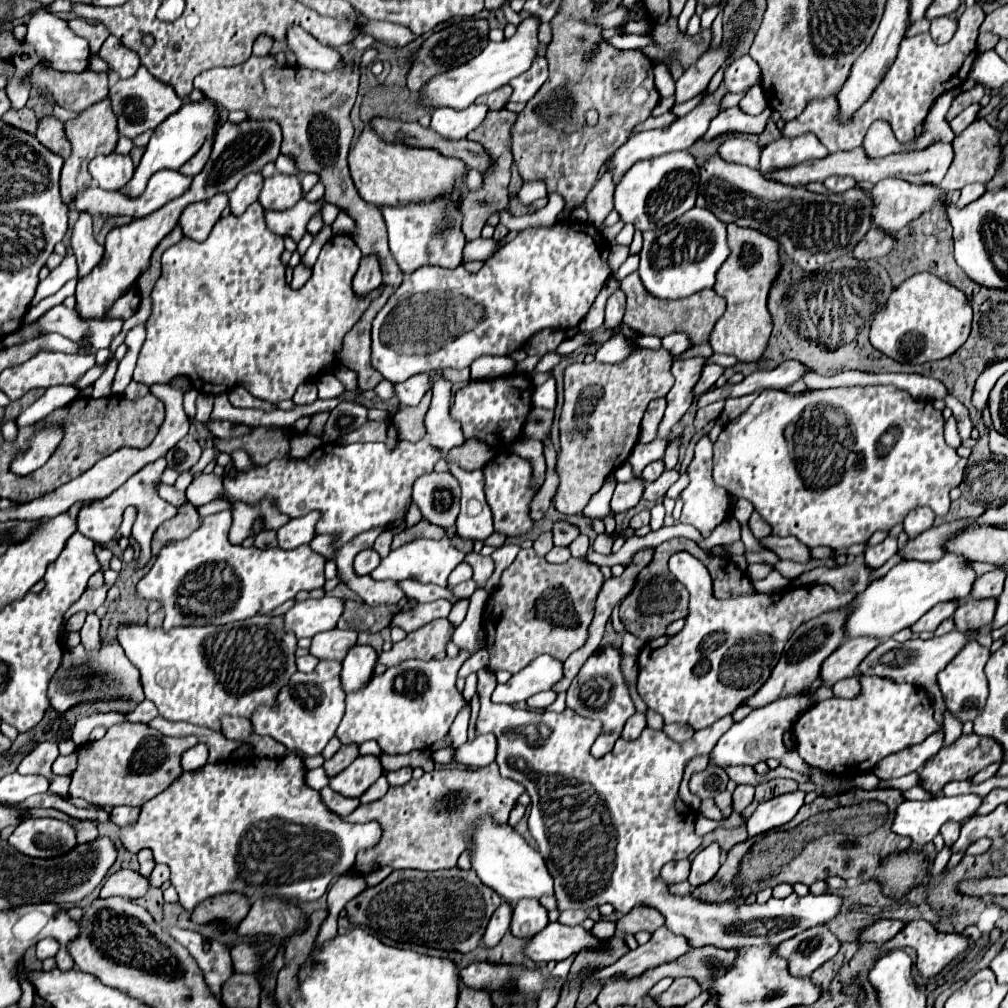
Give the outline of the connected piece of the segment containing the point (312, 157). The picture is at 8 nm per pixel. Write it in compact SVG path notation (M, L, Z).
M252 56L250 60L238 66L204 70L200 76L196 76L194 88L202 90L204 96L222 104L226 110L246 110L250 120L264 120L264 118L276 120L284 132L282 154L294 158L300 174L316 172L320 176L320 182L326 188L324 202L338 206L356 222L356 230L352 238L362 250L362 256L378 254L384 288L380 296L370 302L370 306L360 316L356 326L344 336L342 350L338 356L340 364L356 372L358 390L366 392L366 390L376 388L378 382L382 380L382 376L370 364L372 320L376 312L386 304L388 296L400 286L402 270L398 268L396 260L392 258L388 250L386 224L384 224L380 208L364 202L358 196L348 172L346 156L348 156L350 142L354 138L350 110L358 96L358 82L360 82L360 70L356 64L350 64L350 62L340 62L332 72L320 72L320 70L310 70L302 66L278 66L274 56L266 56L266 58Z

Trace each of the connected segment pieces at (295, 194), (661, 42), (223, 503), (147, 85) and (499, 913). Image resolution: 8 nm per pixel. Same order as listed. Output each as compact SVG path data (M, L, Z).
M272 174L264 180L258 202L264 210L288 210L302 198L302 186L298 176Z
M670 16L664 24L656 24L652 32L652 44L640 48L652 62L660 60L680 60L684 68L690 68L696 58L700 58L700 52L710 46L712 40L712 30L702 30L700 34L686 38L678 34L676 18Z
M214 500L206 504L206 506L202 506L202 518L204 518L204 516L223 511L227 508L232 508L231 504L227 500Z
M140 66L136 76L128 80L118 80L114 86L110 86L110 100L112 100L112 110L118 116L118 130L122 136L130 140L146 130L154 130L184 104L184 100L178 98L176 92L168 88L168 84L156 80L144 66Z
M502 904L502 906L494 912L494 916L490 918L488 928L486 928L486 932L484 932L484 940L482 940L480 946L484 946L484 948L494 948L494 946L502 940L504 932L508 930L508 926L510 926L510 916L512 916L512 908L510 908L508 904Z

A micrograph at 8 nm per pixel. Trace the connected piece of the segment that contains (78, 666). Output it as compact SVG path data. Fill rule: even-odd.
M118 642L100 644L100 648L92 652L84 650L84 646L78 644L76 648L64 650L62 664L48 684L48 700L52 710L66 714L74 706L100 700L130 700L134 704L140 704L144 700L144 692L136 666L130 664Z

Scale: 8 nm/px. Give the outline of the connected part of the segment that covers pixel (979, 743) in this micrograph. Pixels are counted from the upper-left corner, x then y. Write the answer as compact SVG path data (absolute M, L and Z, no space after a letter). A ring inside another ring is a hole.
M974 732L972 734L962 734L954 744L950 746L942 746L940 752L936 756L932 756L920 770L918 770L918 776L920 776L920 786L932 794L932 798L936 798L944 784L952 782L952 780L970 780L974 778L982 768L986 768L988 764L994 764L994 762L1000 762L1000 744L994 744L994 740L988 740L984 736L976 736Z

